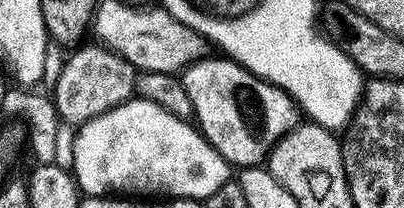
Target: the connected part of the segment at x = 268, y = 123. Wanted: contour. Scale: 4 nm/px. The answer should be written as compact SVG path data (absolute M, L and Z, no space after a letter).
M207 55L201 61L193 61L181 70L180 78L194 108L193 120L206 142L234 167L258 167L269 158L271 149L284 135L288 135L300 123L300 110L289 95L272 82L254 73L225 56Z

